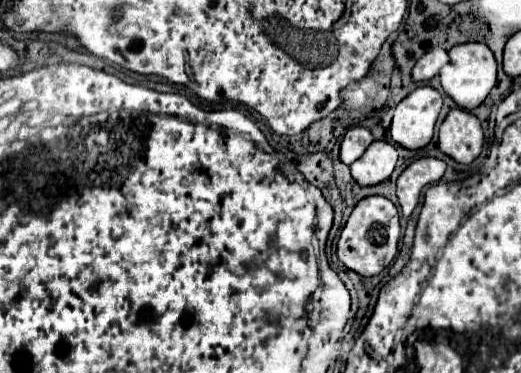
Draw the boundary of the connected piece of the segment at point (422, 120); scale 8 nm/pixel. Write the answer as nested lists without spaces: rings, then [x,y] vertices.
[[[420,85],[406,95],[394,109],[390,135],[392,143],[406,149],[420,149],[432,141],[434,125],[442,109],[442,95],[430,87]]]

